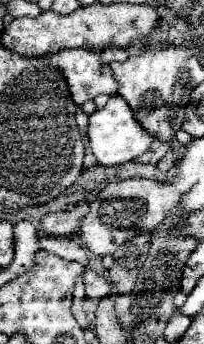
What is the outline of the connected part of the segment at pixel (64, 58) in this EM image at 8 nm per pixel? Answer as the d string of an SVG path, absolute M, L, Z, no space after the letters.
M67 49L55 55L47 55L51 65L57 65L67 83L73 101L81 107L97 95L117 95L117 83L109 65L103 65L101 51L93 49Z

